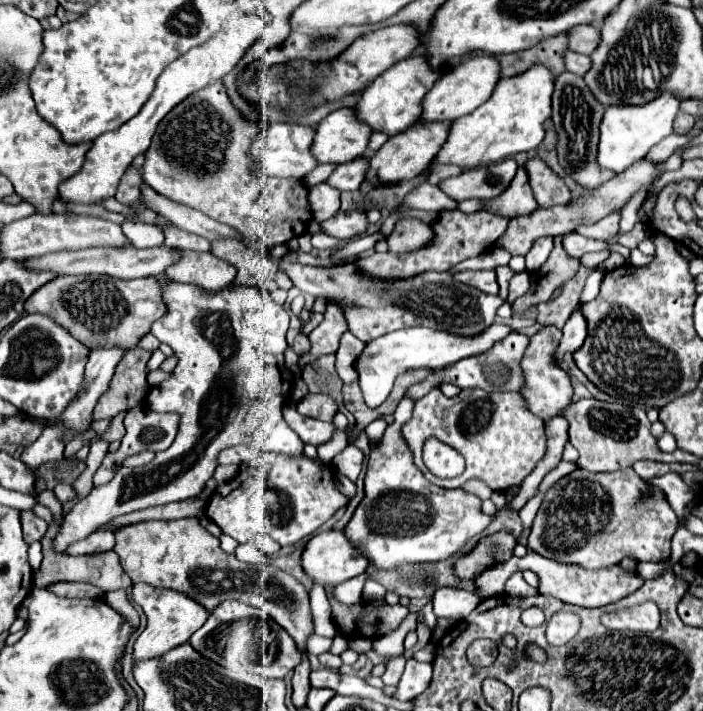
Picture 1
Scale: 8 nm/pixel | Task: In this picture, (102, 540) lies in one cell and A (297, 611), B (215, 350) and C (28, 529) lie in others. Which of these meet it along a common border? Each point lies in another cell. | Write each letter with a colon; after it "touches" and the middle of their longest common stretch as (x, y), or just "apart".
A: touches (115, 540)
B: touches (79, 540)
C: apart

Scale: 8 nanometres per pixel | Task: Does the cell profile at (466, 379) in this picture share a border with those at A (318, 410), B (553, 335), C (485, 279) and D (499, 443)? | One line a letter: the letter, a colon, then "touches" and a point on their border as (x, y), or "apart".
A: apart
B: touches (521, 367)
C: apart
D: touches (490, 391)

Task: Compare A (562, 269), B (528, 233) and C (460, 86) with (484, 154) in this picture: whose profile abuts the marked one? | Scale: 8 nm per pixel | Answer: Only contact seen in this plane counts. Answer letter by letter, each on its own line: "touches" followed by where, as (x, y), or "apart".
A: apart
B: apart
C: touches (480, 104)

